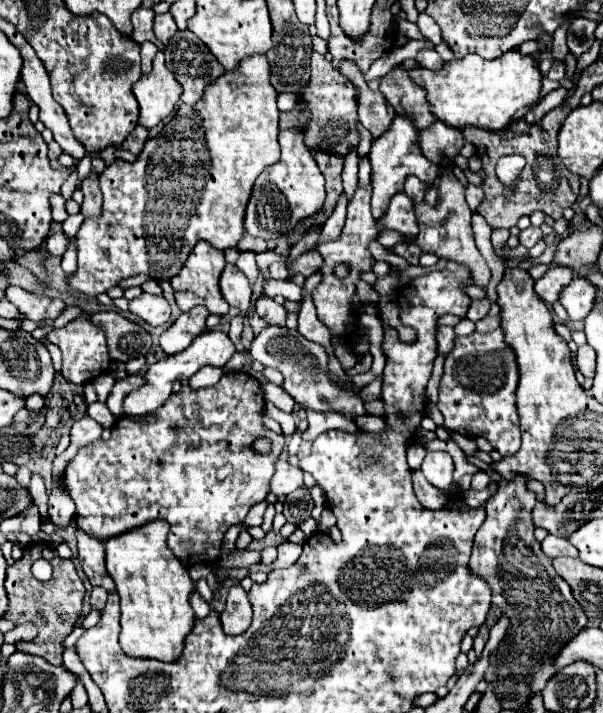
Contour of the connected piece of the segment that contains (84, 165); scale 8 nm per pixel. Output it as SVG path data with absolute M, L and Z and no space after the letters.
M86 153L84 158L78 163L77 165L77 171L78 171L78 178L76 181L76 189L80 189L82 182L86 179L88 176L91 167L92 167L92 161L95 156L99 154L97 153Z

